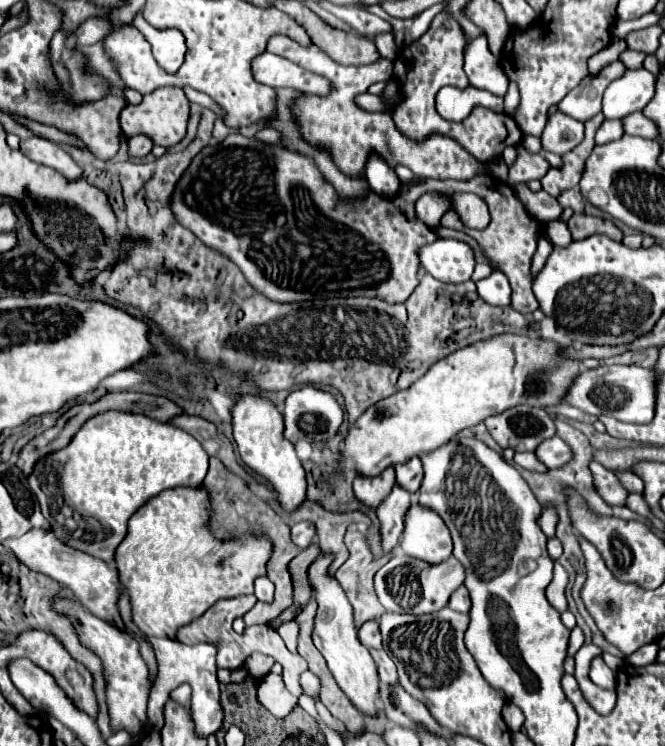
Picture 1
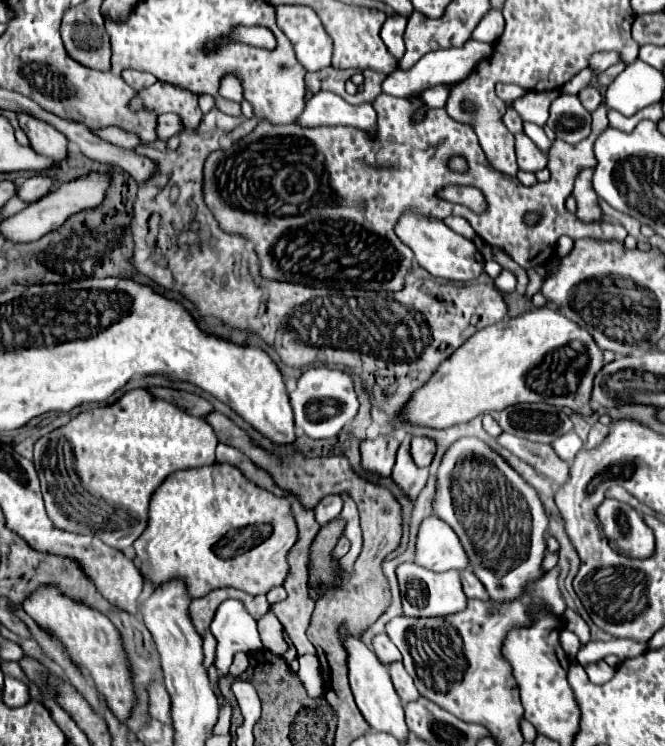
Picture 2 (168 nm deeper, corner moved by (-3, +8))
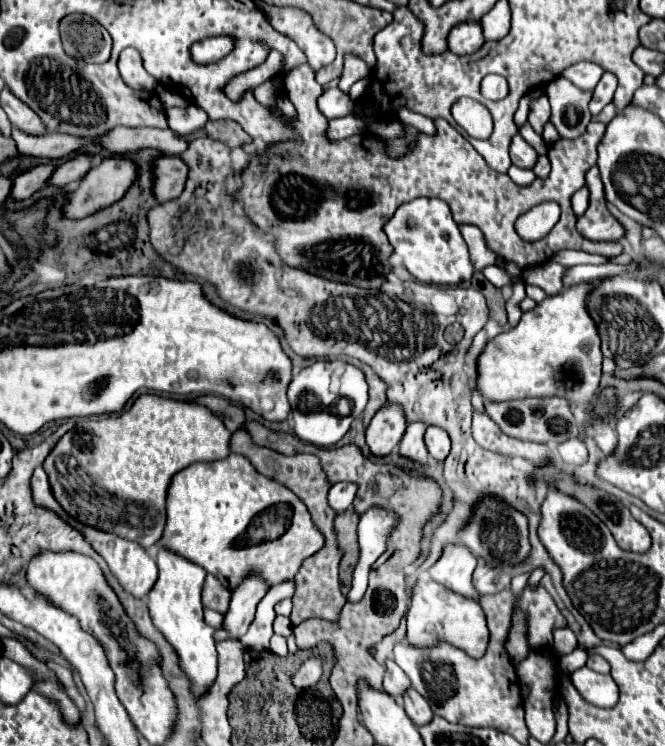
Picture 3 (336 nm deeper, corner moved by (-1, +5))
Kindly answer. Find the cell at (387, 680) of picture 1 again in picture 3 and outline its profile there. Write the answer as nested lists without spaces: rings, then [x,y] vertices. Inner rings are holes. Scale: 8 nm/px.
[[[413,688],[405,694],[403,702],[405,702],[405,712],[413,720],[415,726],[421,728],[421,726],[429,724],[429,720],[433,720],[433,712],[429,708],[429,702],[421,694],[417,694]]]

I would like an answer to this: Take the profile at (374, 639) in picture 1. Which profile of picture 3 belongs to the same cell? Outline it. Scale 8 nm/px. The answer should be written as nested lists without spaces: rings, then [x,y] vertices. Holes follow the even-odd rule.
[[[387,660],[387,672],[385,672],[385,680],[383,680],[383,690],[393,696],[397,702],[403,700],[403,694],[411,688],[411,680],[407,678],[407,674],[395,664],[395,660]]]

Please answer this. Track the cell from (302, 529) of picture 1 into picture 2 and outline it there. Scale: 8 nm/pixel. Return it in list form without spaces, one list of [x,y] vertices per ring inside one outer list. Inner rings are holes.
[[[327,495],[319,501],[319,505],[315,507],[315,519],[319,525],[327,525],[329,521],[333,521],[339,513],[341,513],[343,501],[339,495]]]

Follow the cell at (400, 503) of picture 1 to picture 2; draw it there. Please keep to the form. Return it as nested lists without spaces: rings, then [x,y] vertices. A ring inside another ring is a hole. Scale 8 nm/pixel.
[[[411,435],[405,437],[405,441],[401,443],[399,447],[399,453],[397,453],[397,463],[395,463],[395,469],[393,469],[393,483],[405,493],[405,497],[409,501],[415,501],[419,491],[423,489],[425,481],[427,481],[427,473],[429,469],[419,469],[413,461],[411,461],[411,455],[409,455],[409,443],[411,443]]]

